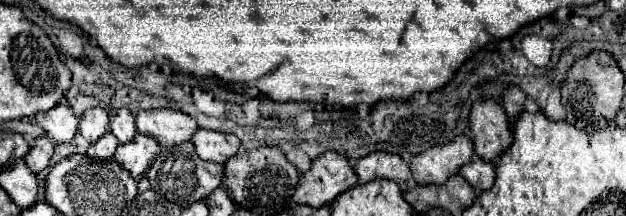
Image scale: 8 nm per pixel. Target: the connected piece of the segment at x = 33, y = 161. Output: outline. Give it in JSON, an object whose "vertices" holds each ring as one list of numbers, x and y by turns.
{"vertices":[[40,135,38,139,32,141,32,149,30,153,24,157,24,163,28,165,28,169,32,169,34,173,40,173,44,167,48,167,48,161,54,153,54,141,48,139,46,135]]}

